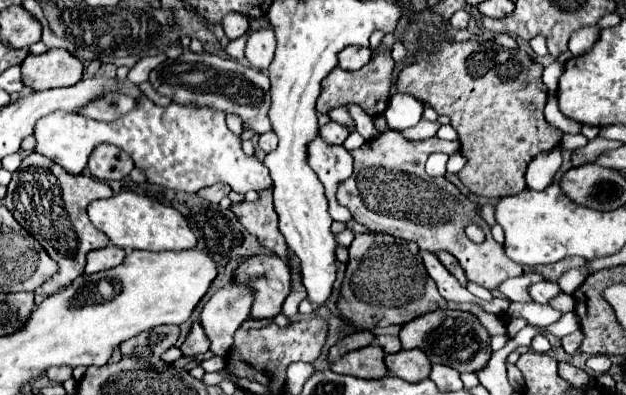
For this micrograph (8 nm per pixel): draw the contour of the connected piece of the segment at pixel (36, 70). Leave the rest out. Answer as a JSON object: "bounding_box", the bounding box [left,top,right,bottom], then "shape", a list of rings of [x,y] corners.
{"bounding_box":[21,49,83,91],"shape":[[[49,49],[43,55],[29,55],[21,63],[23,83],[35,91],[69,87],[75,81],[51,81],[51,79],[81,79],[83,63],[65,49]]]}

